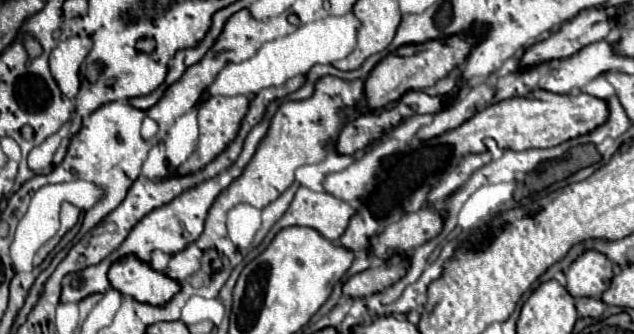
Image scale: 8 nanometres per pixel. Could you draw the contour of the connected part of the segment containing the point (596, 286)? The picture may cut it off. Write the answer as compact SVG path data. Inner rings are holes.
M586 250L576 262L566 272L566 290L574 298L590 296L590 298L600 298L600 294L610 286L614 278L614 264L594 252Z

